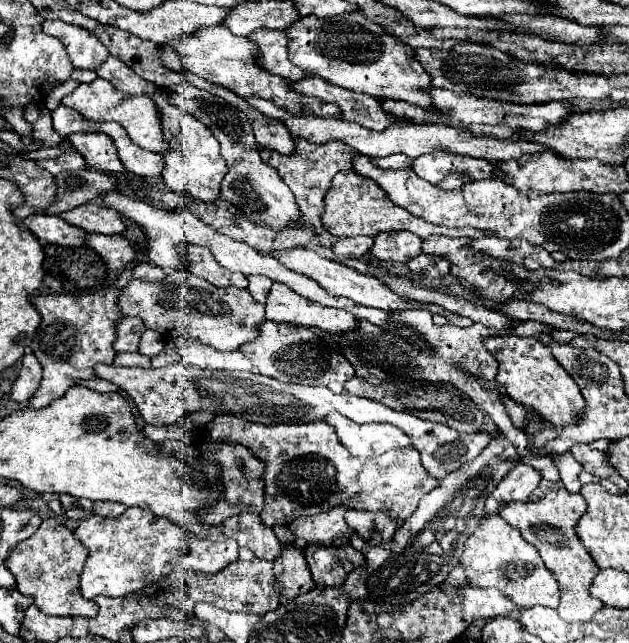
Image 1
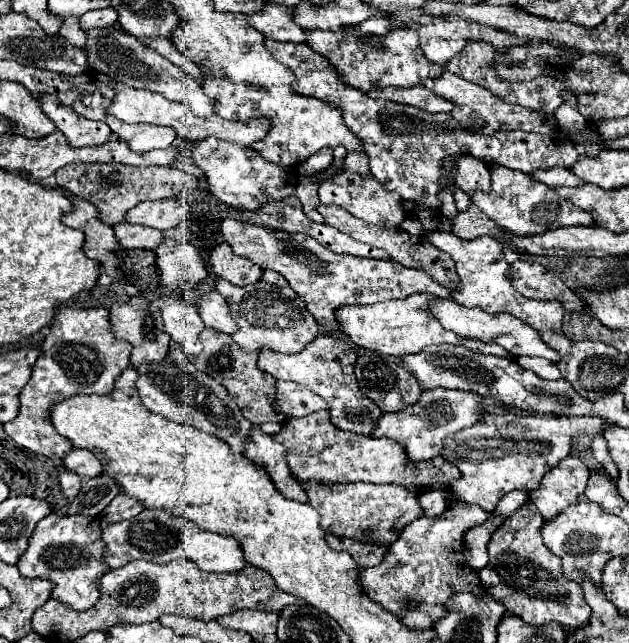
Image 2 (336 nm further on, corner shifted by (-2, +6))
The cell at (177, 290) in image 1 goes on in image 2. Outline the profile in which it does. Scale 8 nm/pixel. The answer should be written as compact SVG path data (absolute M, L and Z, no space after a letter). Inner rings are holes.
M260 280L248 286L218 282L218 290L230 304L232 318L240 326L240 332L232 334L232 338L244 352L260 352L268 348L278 354L298 354L318 336L318 322L308 314L304 300L292 288L278 288Z

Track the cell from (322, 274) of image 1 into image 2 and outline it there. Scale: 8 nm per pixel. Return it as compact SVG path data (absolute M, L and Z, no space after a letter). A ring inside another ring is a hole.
M452 298L438 300L438 302L434 300L428 308L442 322L442 326L446 326L446 330L452 330L462 338L474 338L474 340L482 340L482 342L496 342L496 344L500 344L502 348L506 348L508 352L512 352L516 356L542 356L542 358L548 358L552 362L560 360L560 354L554 348L550 348L546 342L542 342L540 334L532 326L520 322L520 318L516 318L512 314L486 314L484 310L478 310L478 308L460 306Z

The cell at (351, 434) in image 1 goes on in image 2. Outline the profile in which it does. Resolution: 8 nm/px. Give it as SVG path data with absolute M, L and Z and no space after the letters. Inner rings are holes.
M436 388L436 390L422 392L420 402L406 406L404 410L384 414L378 420L378 428L372 432L372 436L392 438L404 444L408 458L412 462L422 462L422 460L432 460L442 452L444 438L448 438L448 434L456 434L458 430L474 426L476 422L480 422L482 416L484 416L482 396L474 392L464 392L464 390Z

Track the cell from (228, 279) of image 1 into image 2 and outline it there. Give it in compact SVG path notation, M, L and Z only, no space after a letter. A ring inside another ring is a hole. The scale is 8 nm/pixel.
M226 242L218 244L210 252L210 266L218 278L228 280L236 286L248 286L262 278L262 268L248 258L236 256Z

